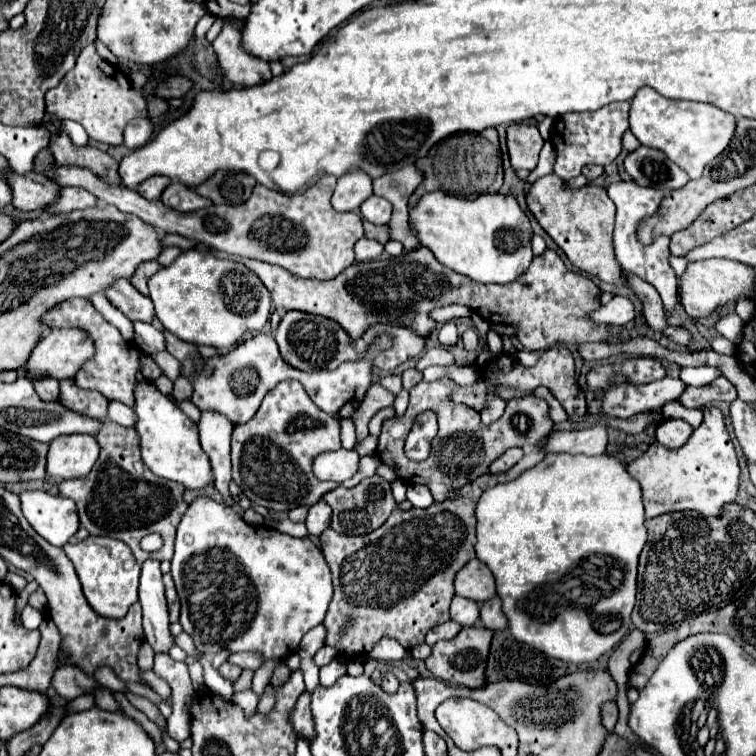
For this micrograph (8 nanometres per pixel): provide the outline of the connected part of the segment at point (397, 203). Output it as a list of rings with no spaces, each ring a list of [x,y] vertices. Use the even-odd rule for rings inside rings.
[[[415,165],[411,167],[403,167],[395,173],[387,173],[379,179],[373,181],[373,193],[379,197],[385,197],[387,201],[391,201],[393,205],[393,217],[391,217],[391,239],[401,241],[405,245],[405,249],[417,249],[419,241],[415,237],[411,237],[411,233],[407,231],[407,221],[409,221],[409,207],[407,201],[411,197],[411,193],[417,189],[417,185],[421,183],[421,175],[415,169]]]

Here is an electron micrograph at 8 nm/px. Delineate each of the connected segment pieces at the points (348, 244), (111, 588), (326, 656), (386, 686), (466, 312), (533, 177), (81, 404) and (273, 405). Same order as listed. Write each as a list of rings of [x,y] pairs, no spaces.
[[[59,167],[49,173],[61,187],[83,187],[91,191],[101,203],[115,205],[123,213],[133,213],[145,223],[153,225],[163,233],[179,233],[187,239],[201,241],[209,247],[225,251],[237,257],[259,259],[271,265],[281,265],[283,269],[299,277],[315,279],[333,279],[343,269],[353,263],[353,245],[363,237],[363,223],[357,213],[335,213],[329,197],[333,195],[335,177],[327,175],[315,187],[309,187],[305,193],[285,195],[263,185],[255,185],[253,195],[247,203],[241,205],[211,205],[203,211],[181,213],[163,207],[163,203],[147,201],[137,191],[127,187],[111,187],[101,179],[95,179],[91,171],[81,167]]]
[[[87,537],[79,543],[67,543],[63,547],[67,557],[73,561],[79,581],[83,585],[83,593],[89,605],[107,619],[121,619],[127,615],[129,607],[137,603],[137,589],[139,589],[139,573],[141,565],[131,555],[131,549],[113,537]]]
[[[323,645],[323,647],[315,653],[313,663],[315,663],[317,667],[323,667],[323,665],[327,665],[331,659],[335,659],[335,657],[337,657],[337,649],[331,647],[331,645]]]
[[[387,671],[387,673],[383,675],[381,689],[383,689],[385,693],[389,693],[389,695],[393,695],[393,693],[399,689],[399,681],[397,681],[397,677],[395,677],[391,671]]]
[[[445,305],[439,309],[431,311],[431,317],[441,317],[441,321],[449,321],[449,319],[457,319],[457,317],[471,317],[471,309],[463,307],[463,305]]]
[[[546,141],[541,153],[539,155],[539,161],[537,167],[530,173],[530,175],[525,179],[525,181],[530,184],[534,183],[538,178],[553,172],[553,165],[555,162],[556,152],[550,141]]]
[[[63,379],[59,381],[59,401],[73,411],[79,411],[83,415],[95,417],[95,419],[103,419],[105,421],[105,411],[109,401],[99,393],[99,391],[87,391],[81,389],[73,383],[73,379]]]
[[[281,381],[275,389],[271,389],[259,411],[253,415],[251,421],[243,425],[235,425],[233,439],[231,439],[231,461],[233,461],[233,481],[241,487],[241,491],[251,499],[255,505],[263,505],[269,511],[289,511],[301,505],[315,505],[327,491],[335,489],[333,481],[321,481],[313,473],[313,459],[315,455],[333,451],[341,447],[339,443],[341,433],[341,417],[333,413],[321,411],[309,397],[307,391],[299,381]]]

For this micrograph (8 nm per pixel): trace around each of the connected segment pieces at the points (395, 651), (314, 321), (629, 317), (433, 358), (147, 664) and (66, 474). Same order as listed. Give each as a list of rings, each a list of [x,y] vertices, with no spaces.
[[[383,639],[373,647],[373,651],[367,657],[381,659],[381,661],[399,661],[403,659],[403,655],[407,657],[407,651],[403,653],[403,647],[395,639]]]
[[[287,311],[277,327],[275,341],[279,345],[281,357],[291,367],[297,367],[301,371],[321,371],[321,369],[331,371],[331,369],[339,367],[339,363],[343,363],[343,361],[355,361],[355,359],[363,357],[367,343],[371,343],[371,339],[375,337],[371,333],[371,329],[373,329],[373,325],[363,333],[363,337],[351,339],[349,333],[333,319],[303,313],[303,311]]]
[[[617,295],[611,299],[611,303],[603,305],[601,309],[597,309],[591,319],[597,321],[597,323],[607,323],[607,325],[613,325],[613,327],[623,327],[625,323],[633,321],[635,319],[635,305],[629,297],[623,297],[623,295]]]
[[[431,347],[431,349],[423,351],[421,359],[417,361],[417,369],[423,371],[429,365],[451,365],[453,361],[455,361],[455,357],[447,347]]]
[[[143,643],[141,645],[141,651],[139,651],[139,667],[143,671],[149,671],[153,667],[153,649],[149,643]]]
[[[61,435],[51,441],[47,453],[47,475],[59,479],[83,477],[99,457],[93,435]]]

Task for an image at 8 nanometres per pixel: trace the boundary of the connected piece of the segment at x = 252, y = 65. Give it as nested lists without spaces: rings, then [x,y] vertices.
[[[225,25],[219,37],[213,41],[213,49],[217,53],[219,67],[225,77],[241,87],[251,87],[257,83],[265,83],[271,79],[271,67],[267,61],[247,53],[243,49],[241,31],[235,25]]]

